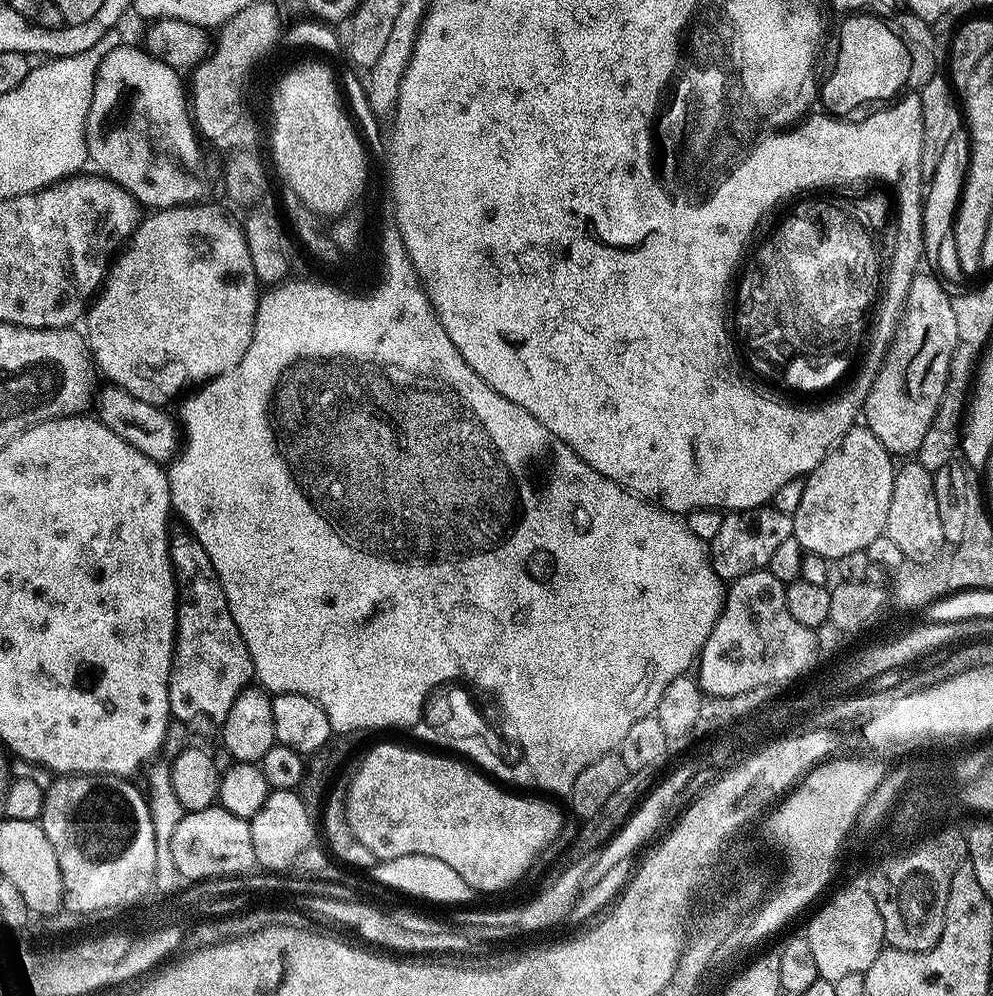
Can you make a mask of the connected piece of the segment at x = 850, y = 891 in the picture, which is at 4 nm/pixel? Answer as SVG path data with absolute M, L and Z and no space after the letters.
M864 886L844 888L812 916L806 935L821 980L837 980L846 974L865 972L885 948L882 914Z

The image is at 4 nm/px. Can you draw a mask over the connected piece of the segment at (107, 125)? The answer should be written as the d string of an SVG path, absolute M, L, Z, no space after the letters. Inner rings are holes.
M140 46L113 48L105 54L96 71L86 132L88 159L93 165L96 163L95 171L99 175L127 186L137 204L148 210L159 210L160 192L174 192L174 178L184 178L184 172L188 174L190 168L196 176L206 175L204 156L200 153L201 141L190 115L186 84L180 81L180 76L177 69L156 60ZM112 95L120 96L120 104L104 104Z

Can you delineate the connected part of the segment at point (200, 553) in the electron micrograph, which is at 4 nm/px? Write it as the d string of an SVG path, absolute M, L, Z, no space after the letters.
M190 534L173 535L168 549L176 571L178 611L176 614L176 652L168 679L170 716L181 720L192 732L223 729L226 714L240 693L253 683L252 655L230 614L222 582L202 546Z

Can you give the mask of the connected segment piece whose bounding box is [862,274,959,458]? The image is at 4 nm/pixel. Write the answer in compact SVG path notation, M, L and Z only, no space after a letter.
M918 274L913 278L900 327L868 391L863 423L893 457L915 457L943 402L950 362L959 341L952 301L953 297L934 277Z

